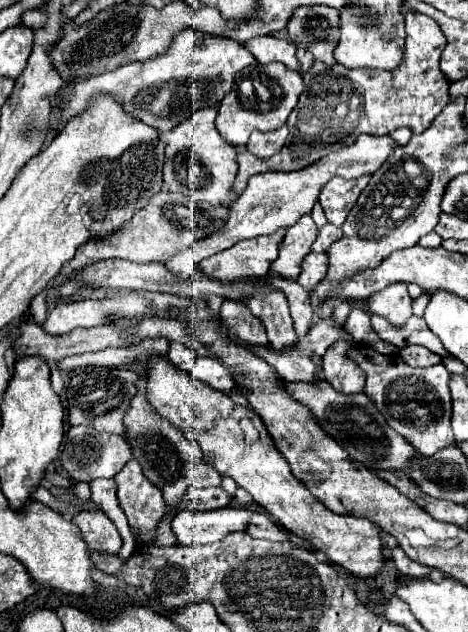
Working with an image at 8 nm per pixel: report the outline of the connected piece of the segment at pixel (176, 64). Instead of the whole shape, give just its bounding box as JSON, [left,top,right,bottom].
[56,28,256,132]

